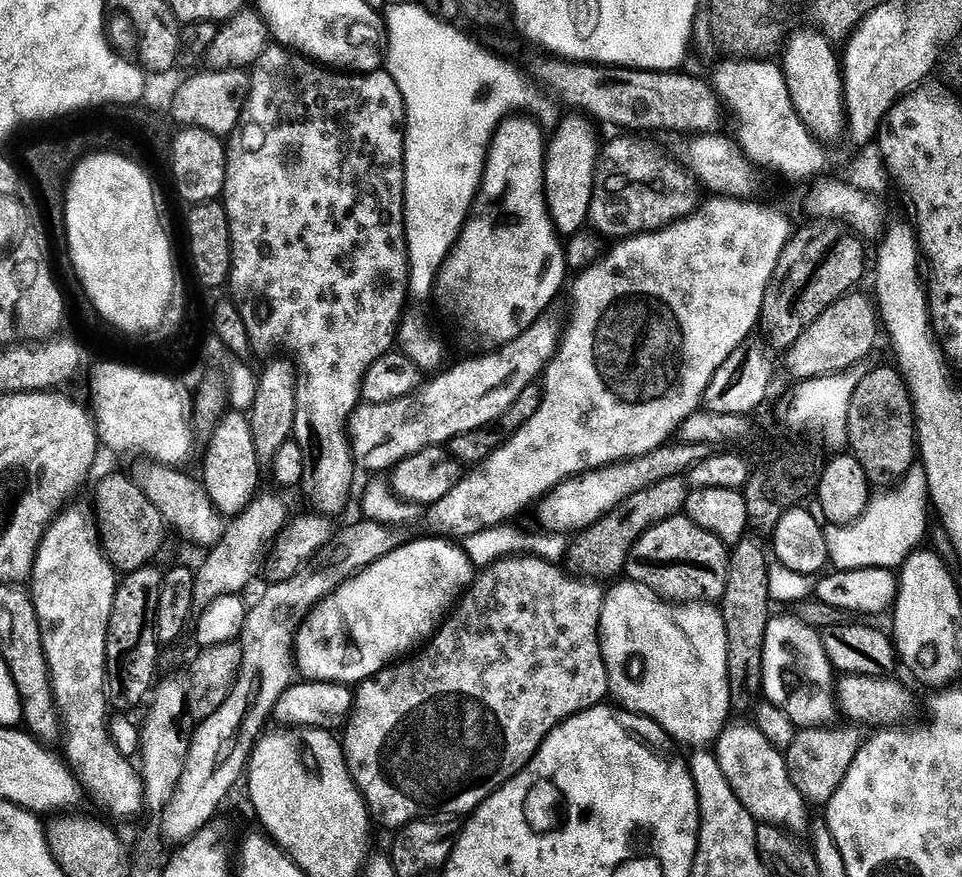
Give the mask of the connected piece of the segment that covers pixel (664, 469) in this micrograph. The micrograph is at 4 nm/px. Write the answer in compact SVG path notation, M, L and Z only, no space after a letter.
M678 442L676 444L676 446L661 446L644 456L633 457L629 461L592 470L584 473L583 476L565 480L555 491L548 493L543 500L539 501L536 511L538 510L538 520L543 525L541 527L552 532L570 532L570 529L576 528L586 530L634 493L658 481L679 477L686 473L684 471L694 465L694 467L700 466L718 452L715 445L708 443Z

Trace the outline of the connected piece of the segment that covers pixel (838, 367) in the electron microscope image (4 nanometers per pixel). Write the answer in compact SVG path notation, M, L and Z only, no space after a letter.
M846 295L840 301L830 306L816 322L805 327L801 337L794 342L791 348L787 349L788 370L792 375L797 377L796 379L806 381L851 373L855 370L854 368L858 367L875 350L876 343L882 340L882 325L880 323L878 309L871 295L858 295Z

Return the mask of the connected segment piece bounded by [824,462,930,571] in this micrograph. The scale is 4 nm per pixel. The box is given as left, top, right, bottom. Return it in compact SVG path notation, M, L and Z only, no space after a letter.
M916 462L896 486L880 496L882 497L878 499L875 497L869 501L867 510L855 523L845 525L828 524L824 528L826 546L828 546L830 552L830 562L836 570L858 571L874 568L896 570L903 567L908 557L921 547L920 542L923 538L925 541L929 531L930 492L928 475L923 463Z

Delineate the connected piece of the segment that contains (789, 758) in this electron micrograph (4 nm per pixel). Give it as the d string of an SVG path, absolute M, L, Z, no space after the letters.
M846 724L850 726L838 726L832 729L832 726L808 726L794 735L794 739L785 751L785 758L789 774L792 782L797 789L800 790L802 797L809 803L820 804L820 806L827 805L836 790L838 790L842 780L844 780L857 752L864 741L864 733L856 724Z

